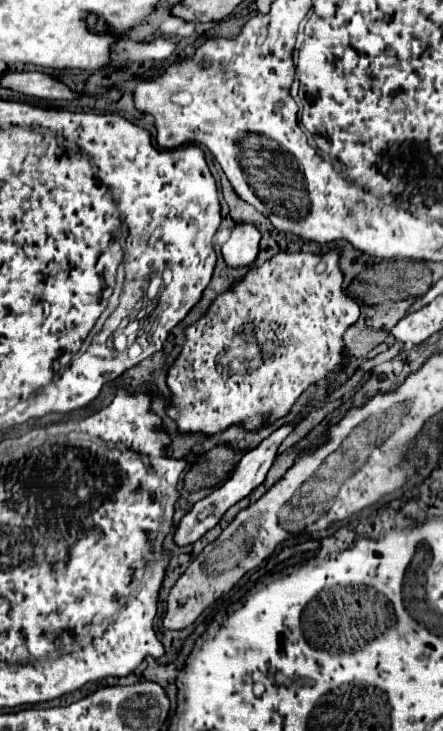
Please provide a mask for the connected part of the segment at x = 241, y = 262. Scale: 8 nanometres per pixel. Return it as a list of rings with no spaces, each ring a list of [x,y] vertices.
[[[237,222],[231,232],[231,238],[223,246],[223,258],[231,268],[249,268],[259,254],[261,234],[255,226]]]

